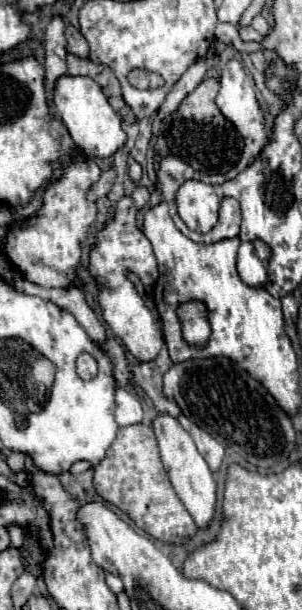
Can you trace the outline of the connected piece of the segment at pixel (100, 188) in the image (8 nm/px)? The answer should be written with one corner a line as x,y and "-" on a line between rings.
109,166
107,170
103,170
103,172
101,172
101,178
99,178
99,180
97,180
89,190
87,190
87,198
89,198
91,202
95,202
97,198
107,196
107,192
109,192
111,186
113,186
115,176
117,176
115,166

